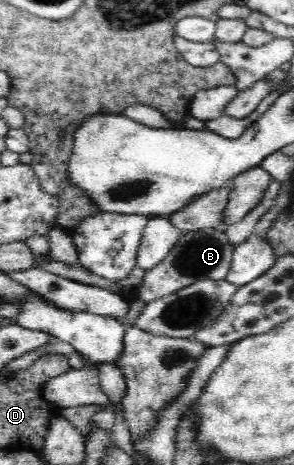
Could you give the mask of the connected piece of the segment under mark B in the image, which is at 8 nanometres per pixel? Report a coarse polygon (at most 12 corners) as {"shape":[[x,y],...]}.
{"shape":[[223,229],[186,231],[129,298],[149,304],[202,279],[224,280]]}

